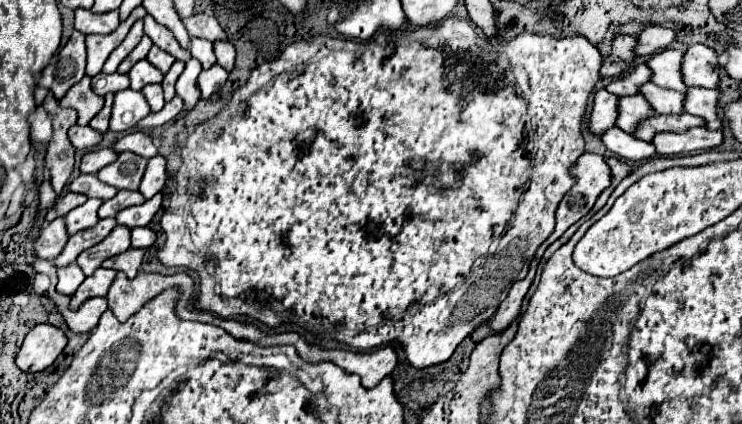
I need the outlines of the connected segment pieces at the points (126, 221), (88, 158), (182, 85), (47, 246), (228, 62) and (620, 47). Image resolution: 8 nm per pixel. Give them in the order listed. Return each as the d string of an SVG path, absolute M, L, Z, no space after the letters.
M156 193L152 199L148 199L146 203L138 205L138 207L126 207L126 209L122 209L118 213L116 221L120 225L128 225L130 229L134 229L134 227L146 227L160 207L162 207L162 193Z
M108 147L108 149L94 149L94 151L90 151L90 153L86 153L82 157L80 171L82 173L96 173L102 167L110 165L112 161L116 161L116 159L118 159L118 153L114 153L112 147Z
M190 59L186 63L186 69L182 71L182 75L176 81L176 95L182 97L186 111L192 109L200 101L200 93L198 93L198 73L200 71L202 71L200 61Z
M58 217L58 219L50 221L42 229L38 241L34 243L34 253L38 257L42 257L42 259L50 259L52 261L52 259L56 259L62 253L62 249L68 243L68 239L70 239L70 235L66 231L66 223L64 223L62 217Z
M216 41L214 43L214 53L216 53L218 65L222 65L230 73L234 69L234 59L236 59L234 45L228 43L228 41Z
M634 35L616 37L614 45L612 45L612 55L608 55L604 59L602 77L620 77L626 71L630 71L632 69L632 61L636 59L634 45L638 45Z

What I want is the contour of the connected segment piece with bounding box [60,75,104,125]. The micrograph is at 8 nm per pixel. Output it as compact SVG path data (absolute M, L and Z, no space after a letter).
M84 75L68 93L60 99L62 107L72 107L78 111L78 125L88 125L92 117L102 109L104 99L98 97L90 87L90 77Z

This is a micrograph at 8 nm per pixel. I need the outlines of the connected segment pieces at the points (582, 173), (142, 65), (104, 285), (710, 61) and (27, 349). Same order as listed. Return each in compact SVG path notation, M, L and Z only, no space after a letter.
M584 153L574 165L576 185L564 195L556 211L556 229L550 237L558 239L572 223L582 219L598 199L598 195L610 185L610 167L602 155Z
M142 59L130 69L128 77L130 77L130 89L142 91L142 87L148 85L148 83L160 83L164 73L158 71L148 59Z
M104 267L96 269L90 277L86 277L82 281L82 285L78 287L78 291L72 295L70 307L78 309L80 303L86 301L86 299L90 299L90 297L104 297L106 289L110 289L110 281L114 281L116 273L118 271L114 271L114 269L104 269Z
M702 43L690 45L682 61L682 73L688 87L718 87L718 53Z
M50 323L36 325L26 335L16 357L16 365L22 371L42 371L58 359L58 355L66 347L66 341L68 337L60 327Z

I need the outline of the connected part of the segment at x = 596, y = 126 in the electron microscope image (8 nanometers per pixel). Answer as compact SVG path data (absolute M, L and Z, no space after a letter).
M600 89L594 97L594 107L590 115L590 131L596 135L606 133L606 129L614 127L616 117L618 117L618 97L608 93L606 89Z

